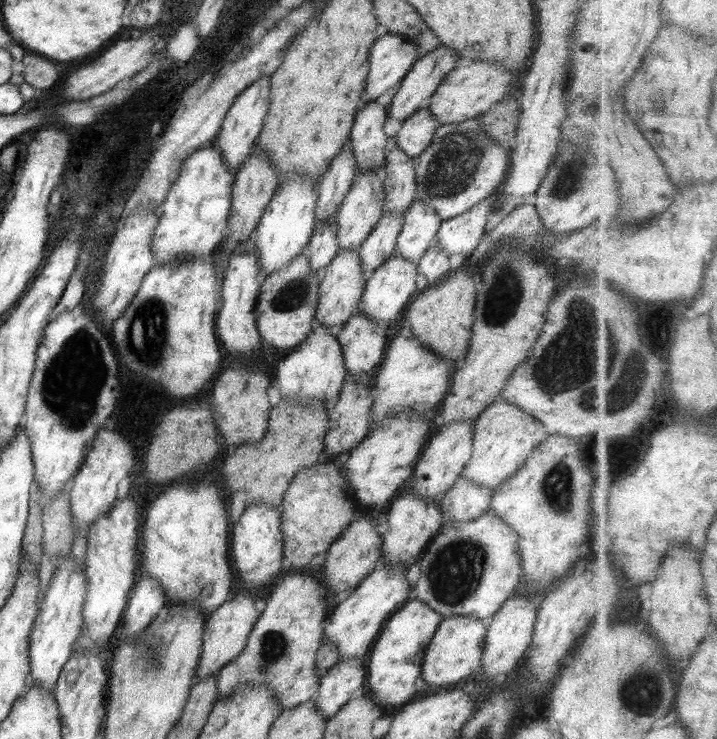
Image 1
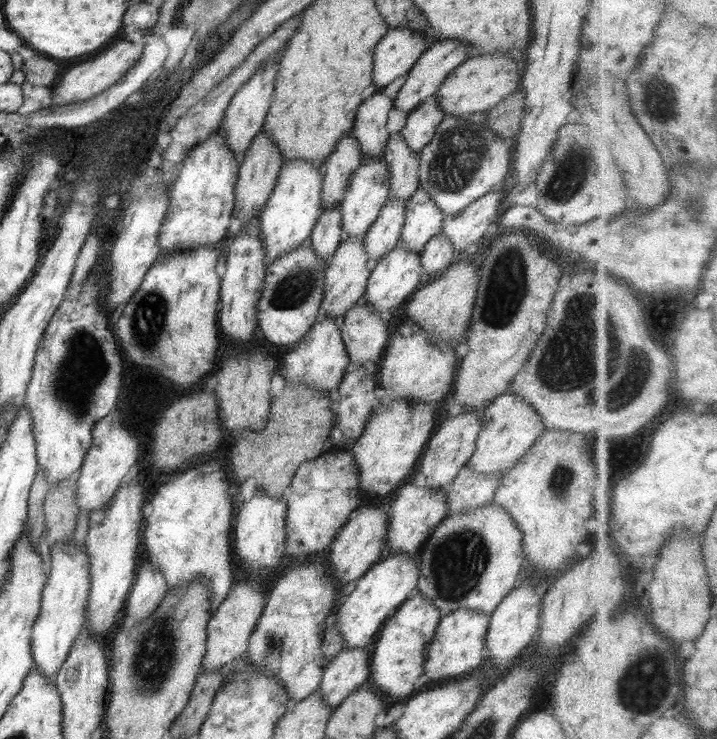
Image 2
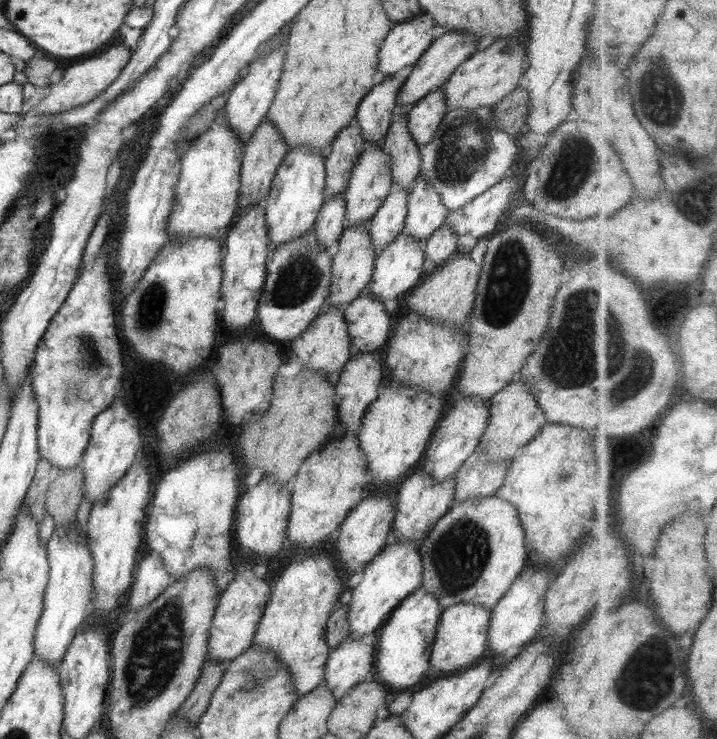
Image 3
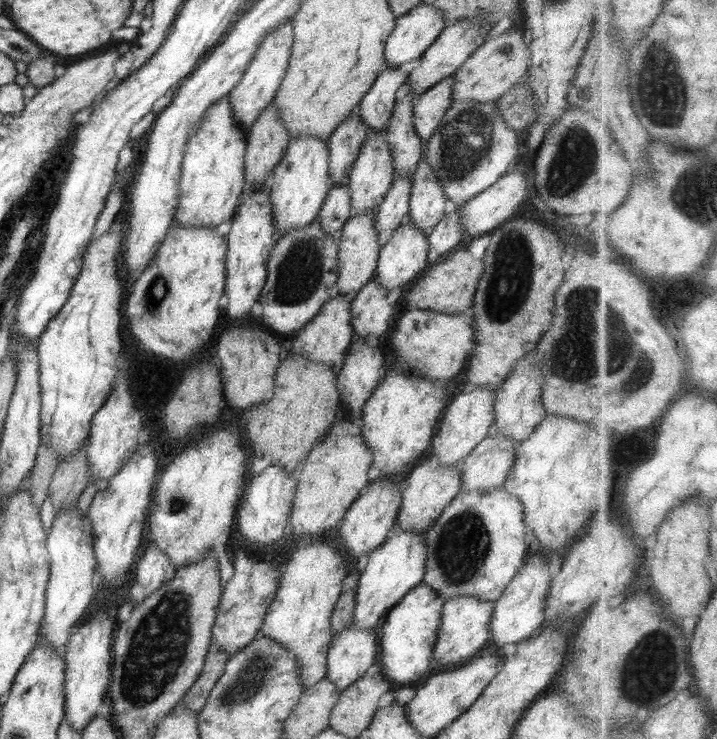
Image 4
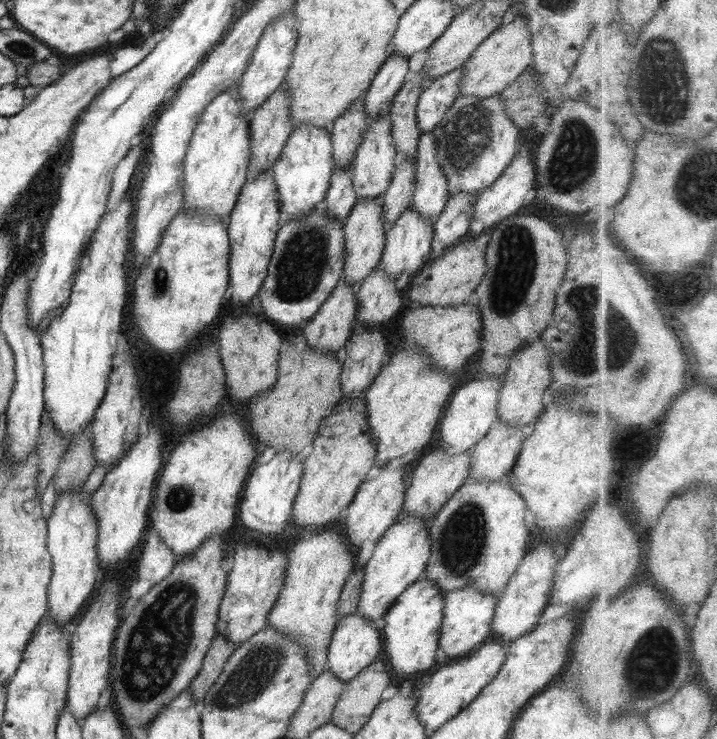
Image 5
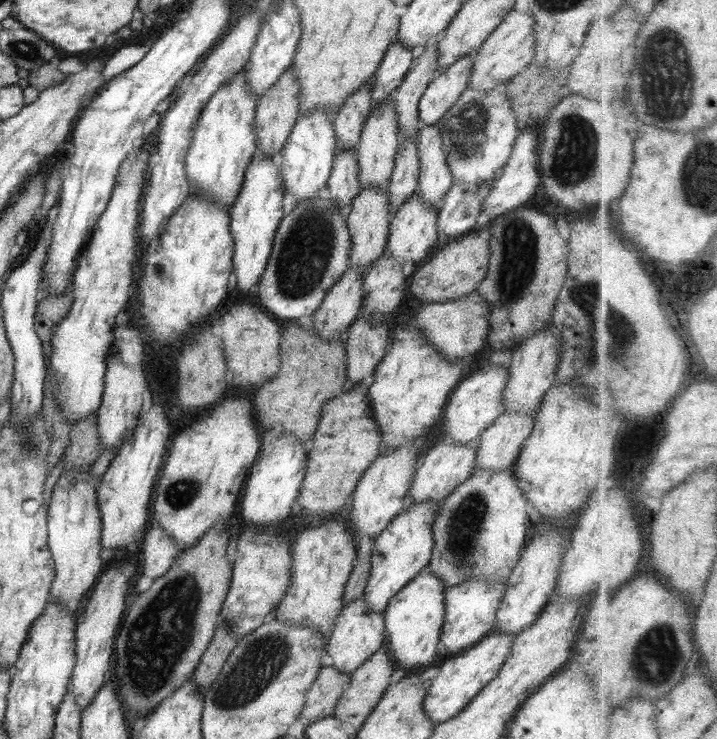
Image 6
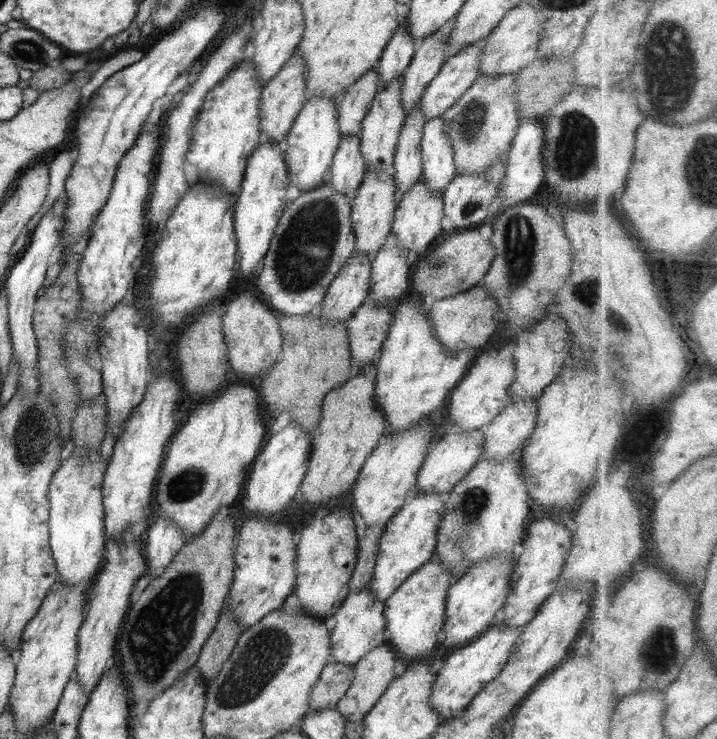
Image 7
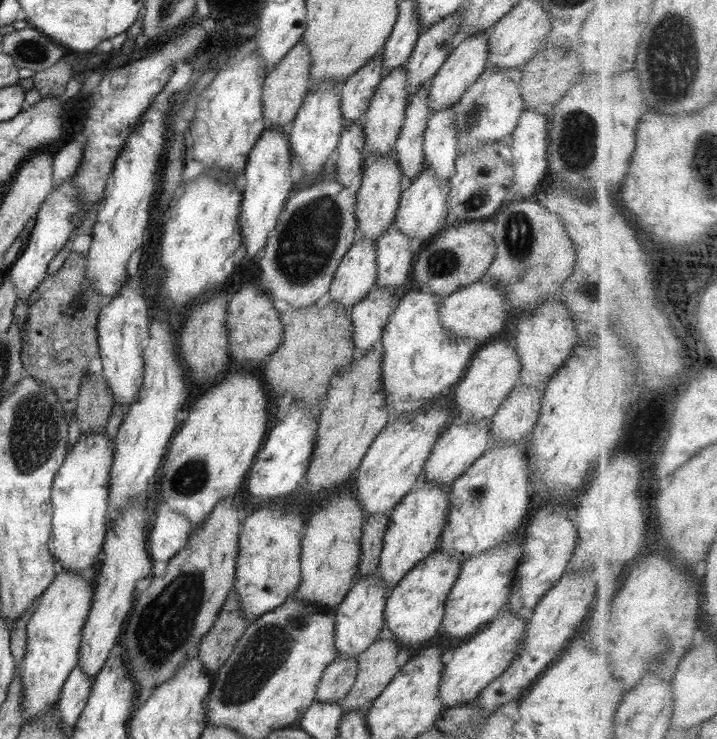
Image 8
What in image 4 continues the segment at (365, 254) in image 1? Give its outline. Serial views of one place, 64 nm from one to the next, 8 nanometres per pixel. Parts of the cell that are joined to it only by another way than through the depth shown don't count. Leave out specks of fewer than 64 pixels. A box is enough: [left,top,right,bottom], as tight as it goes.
[376,176,412,249]

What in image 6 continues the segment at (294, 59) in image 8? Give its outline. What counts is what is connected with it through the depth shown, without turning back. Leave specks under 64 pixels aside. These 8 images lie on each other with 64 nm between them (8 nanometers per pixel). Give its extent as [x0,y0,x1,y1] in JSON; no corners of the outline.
[252,66,300,160]

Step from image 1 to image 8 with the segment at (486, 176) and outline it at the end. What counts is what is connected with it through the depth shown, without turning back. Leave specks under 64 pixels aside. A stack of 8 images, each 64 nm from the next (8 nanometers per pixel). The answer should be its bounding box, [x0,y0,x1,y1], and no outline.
[451,68,524,154]

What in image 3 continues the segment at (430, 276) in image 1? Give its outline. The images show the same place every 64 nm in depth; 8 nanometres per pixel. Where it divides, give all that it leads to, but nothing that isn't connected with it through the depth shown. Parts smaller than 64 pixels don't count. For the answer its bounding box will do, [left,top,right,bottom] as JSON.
[424,224,458,275]

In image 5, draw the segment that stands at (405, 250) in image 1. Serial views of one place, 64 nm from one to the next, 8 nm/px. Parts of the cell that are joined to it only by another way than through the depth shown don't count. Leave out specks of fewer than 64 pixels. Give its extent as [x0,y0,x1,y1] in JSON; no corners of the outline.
[412,132,449,223]

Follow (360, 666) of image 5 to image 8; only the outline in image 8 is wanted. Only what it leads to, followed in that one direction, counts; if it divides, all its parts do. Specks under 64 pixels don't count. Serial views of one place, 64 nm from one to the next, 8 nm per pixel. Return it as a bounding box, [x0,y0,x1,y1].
[334,570,388,656]

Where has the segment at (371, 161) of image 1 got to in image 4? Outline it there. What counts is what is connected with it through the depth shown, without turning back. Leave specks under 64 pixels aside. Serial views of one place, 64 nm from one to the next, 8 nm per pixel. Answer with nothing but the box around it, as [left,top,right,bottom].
[357,68,409,132]

